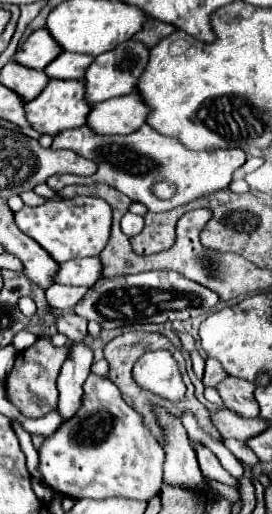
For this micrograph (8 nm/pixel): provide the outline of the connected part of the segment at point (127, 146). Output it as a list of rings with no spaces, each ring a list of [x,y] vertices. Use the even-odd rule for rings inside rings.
[[[87,124],[75,130],[65,130],[53,138],[51,148],[69,148],[77,152],[79,156],[93,160],[97,164],[97,172],[91,176],[71,176],[71,174],[55,174],[49,176],[47,184],[59,192],[63,186],[71,184],[91,184],[101,182],[107,186],[117,188],[119,192],[127,194],[133,202],[141,202],[149,208],[149,212],[167,212],[177,206],[183,206],[191,200],[197,200],[201,196],[213,194],[217,190],[223,190],[231,184],[233,172],[245,164],[247,154],[241,148],[227,148],[227,150],[215,150],[215,152],[193,152],[185,148],[179,138],[175,136],[163,136],[149,124],[143,124],[137,132],[127,136],[103,136],[95,134]],[[153,174],[163,174],[165,180],[175,184],[175,196],[169,200],[163,200],[153,194]]]

